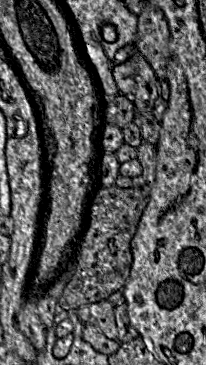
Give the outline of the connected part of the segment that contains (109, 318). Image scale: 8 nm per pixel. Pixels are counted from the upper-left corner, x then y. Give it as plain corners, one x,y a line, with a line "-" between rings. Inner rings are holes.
101,300
78,308
76,314
83,324
93,324
107,338
118,340
114,308
108,300

